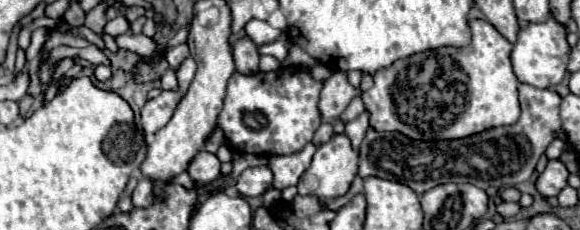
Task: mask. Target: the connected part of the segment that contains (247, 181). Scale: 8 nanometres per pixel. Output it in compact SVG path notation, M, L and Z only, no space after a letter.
M256 166L256 168L244 170L234 188L242 196L262 196L266 190L272 188L272 180L274 180L274 174L268 166Z

